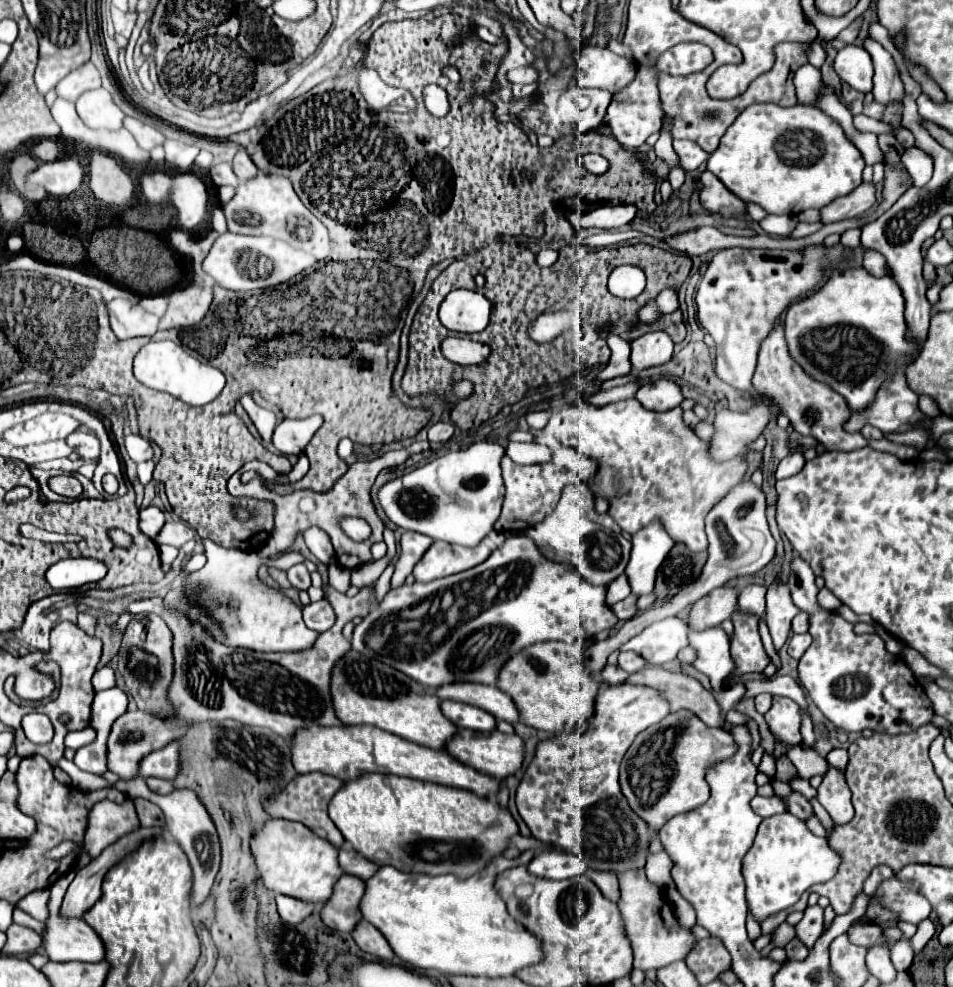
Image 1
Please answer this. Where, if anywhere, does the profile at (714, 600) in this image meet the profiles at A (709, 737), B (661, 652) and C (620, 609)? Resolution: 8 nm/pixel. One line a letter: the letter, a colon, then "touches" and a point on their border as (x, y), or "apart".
A: apart
B: touches (688, 623)
C: apart

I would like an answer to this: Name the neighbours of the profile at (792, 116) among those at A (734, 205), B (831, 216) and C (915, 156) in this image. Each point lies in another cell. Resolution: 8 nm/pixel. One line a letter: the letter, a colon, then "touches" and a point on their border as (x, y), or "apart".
A: touches (725, 185)
B: touches (842, 195)
C: apart

